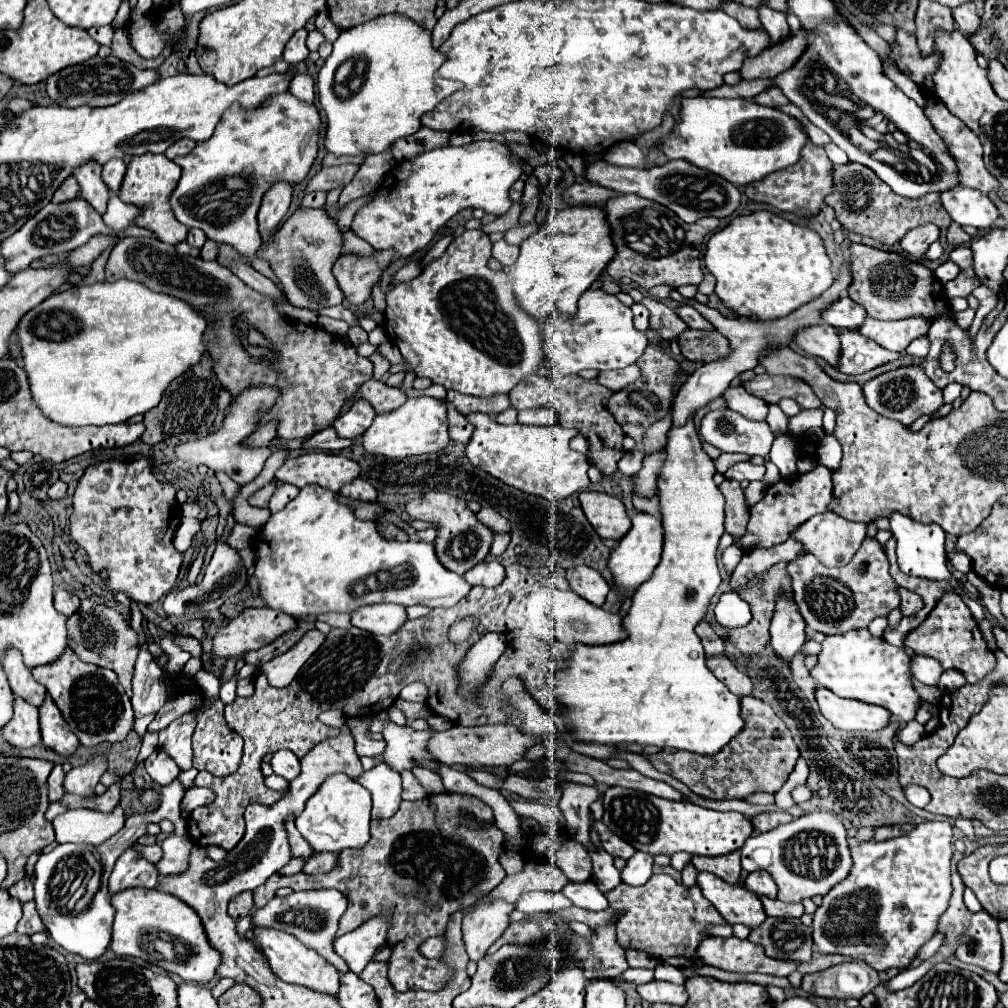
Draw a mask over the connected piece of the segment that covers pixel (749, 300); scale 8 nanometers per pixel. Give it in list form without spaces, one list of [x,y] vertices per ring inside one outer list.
[[[767,210],[733,218],[727,228],[715,232],[707,242],[705,266],[717,278],[715,294],[719,296],[719,300],[735,316],[755,318],[759,322],[789,316],[799,306],[821,296],[835,280],[831,274],[831,260],[825,254],[819,234],[813,232],[809,226],[791,224],[785,218],[771,214]]]

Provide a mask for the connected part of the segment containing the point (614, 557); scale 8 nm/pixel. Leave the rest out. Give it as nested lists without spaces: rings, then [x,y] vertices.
[[[637,512],[633,516],[633,528],[623,536],[617,544],[617,548],[611,552],[609,558],[609,570],[613,572],[613,578],[617,586],[621,588],[637,588],[649,576],[653,574],[655,566],[661,560],[661,548],[663,548],[663,522],[661,518],[655,518],[647,512]]]

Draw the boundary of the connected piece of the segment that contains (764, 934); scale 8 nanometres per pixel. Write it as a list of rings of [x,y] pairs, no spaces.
[[[767,918],[761,924],[761,928],[755,928],[749,934],[749,940],[761,944],[767,956],[779,960],[809,962],[813,954],[811,928],[807,928],[797,918],[793,920]]]

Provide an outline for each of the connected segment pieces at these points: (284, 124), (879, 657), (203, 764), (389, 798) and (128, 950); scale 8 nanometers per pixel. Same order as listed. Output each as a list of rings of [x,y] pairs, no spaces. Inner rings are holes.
[[[287,90],[269,96],[265,104],[251,110],[241,106],[229,108],[207,142],[197,144],[191,154],[177,156],[173,160],[183,172],[177,190],[171,194],[175,218],[187,228],[203,230],[209,240],[229,244],[241,256],[247,256],[253,268],[273,280],[285,298],[282,285],[269,263],[263,262],[255,254],[262,245],[257,214],[263,194],[275,182],[285,180],[295,186],[305,180],[317,158],[319,126],[319,110],[313,104],[295,98]],[[233,176],[237,176],[241,182],[241,188],[237,190],[229,188],[233,184],[223,184],[225,178]]]
[[[859,628],[845,634],[827,636],[823,640],[823,650],[819,654],[817,666],[811,670],[811,676],[823,688],[835,692],[841,698],[883,706],[899,720],[909,722],[915,718],[919,706],[923,704],[921,696],[913,688],[911,660],[911,654],[903,646],[891,646],[883,638],[871,636],[867,628]]]
[[[199,698],[197,706],[193,710],[199,710],[197,714],[197,728],[193,734],[193,768],[197,770],[207,770],[215,776],[229,776],[233,772],[237,772],[239,762],[241,762],[241,752],[243,752],[243,738],[233,732],[225,718],[223,718],[223,708],[225,704],[219,698],[211,700],[209,708],[203,708],[203,698]]]
[[[377,764],[373,770],[363,772],[355,780],[373,794],[371,816],[375,820],[395,816],[401,804],[401,776],[397,772],[393,772],[385,764]]]
[[[129,888],[111,896],[111,904],[115,908],[113,922],[113,940],[111,950],[119,956],[135,956],[143,958],[151,964],[165,968],[171,974],[181,976],[187,982],[207,984],[217,974],[217,966],[221,962],[219,952],[205,942],[205,930],[201,928],[201,920],[187,904],[181,904],[171,894],[165,894],[157,888]],[[155,940],[163,942],[163,952],[155,950]]]

